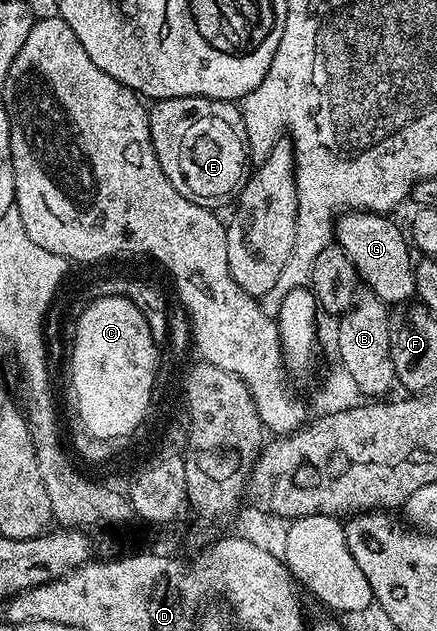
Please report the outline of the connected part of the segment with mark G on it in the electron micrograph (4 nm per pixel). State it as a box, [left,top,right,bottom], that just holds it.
[335,210,415,305]

